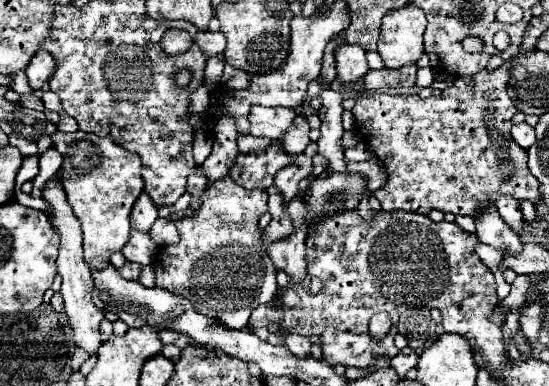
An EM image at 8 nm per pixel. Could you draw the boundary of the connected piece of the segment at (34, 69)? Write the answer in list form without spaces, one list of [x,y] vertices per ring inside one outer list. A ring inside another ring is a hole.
[[[41,51],[35,53],[35,57],[31,59],[31,65],[27,65],[27,69],[25,69],[27,71],[27,79],[29,79],[29,87],[33,91],[43,87],[43,83],[51,75],[53,65],[55,65],[55,61],[53,61],[53,57],[49,53],[41,53]]]

